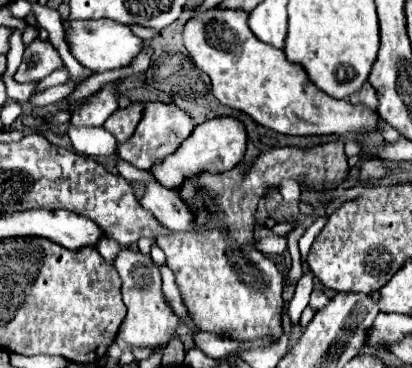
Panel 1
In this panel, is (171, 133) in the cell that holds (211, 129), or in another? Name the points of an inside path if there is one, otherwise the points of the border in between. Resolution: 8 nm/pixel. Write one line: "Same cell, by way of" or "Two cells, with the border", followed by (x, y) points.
Two cells, with the border (151, 171), (157, 163), (160, 163), (160, 160), (176, 152), (184, 143), (184, 140), (190, 136), (196, 122)

